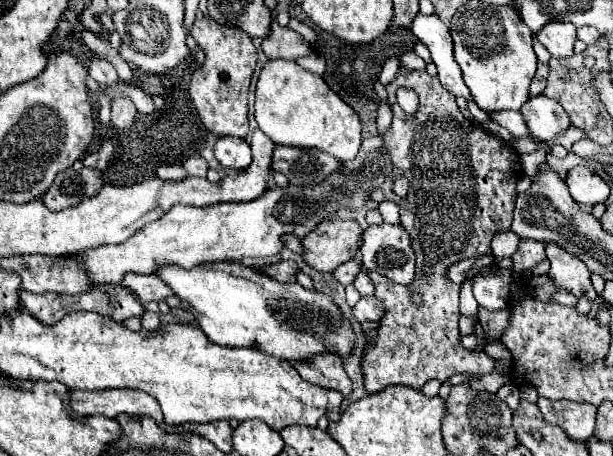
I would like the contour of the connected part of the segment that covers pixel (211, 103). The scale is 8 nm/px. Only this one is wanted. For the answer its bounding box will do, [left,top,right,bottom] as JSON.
[189,17,257,137]

